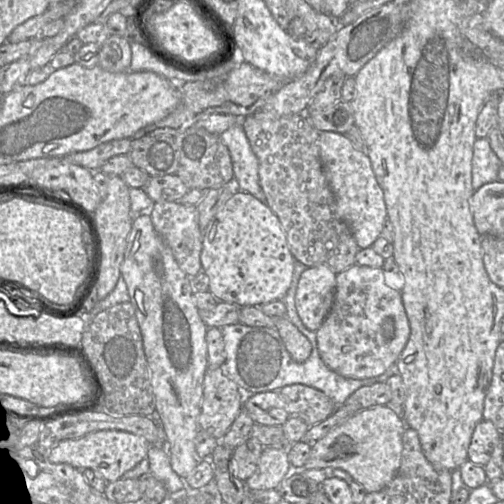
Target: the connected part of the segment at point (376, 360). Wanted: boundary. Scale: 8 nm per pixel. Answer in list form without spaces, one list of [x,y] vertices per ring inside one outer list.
[[[355,263],[336,275],[334,302],[316,337],[319,354],[331,370],[346,378],[367,379],[397,363],[410,333],[401,291],[386,283],[382,268]]]

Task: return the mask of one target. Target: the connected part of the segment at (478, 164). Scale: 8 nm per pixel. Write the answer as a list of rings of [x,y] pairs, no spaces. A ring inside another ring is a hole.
[[[476,138],[472,158],[472,187],[474,191],[484,184],[497,181],[501,165],[501,161],[491,149],[488,138]]]

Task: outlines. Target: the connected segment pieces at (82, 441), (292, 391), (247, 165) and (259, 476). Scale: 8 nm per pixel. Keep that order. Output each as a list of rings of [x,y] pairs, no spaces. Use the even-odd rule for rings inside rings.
[[[100,430],[80,438],[59,441],[42,456],[53,464],[65,463],[79,470],[91,469],[109,483],[119,480],[125,472],[146,458],[149,446],[143,437],[129,432]]]
[[[304,384],[287,385],[278,392],[290,416],[298,416],[310,426],[326,420],[337,407],[322,391]]]
[[[238,122],[219,137],[230,152],[236,191],[247,192],[265,203],[266,197],[259,183],[259,161],[242,124]]]
[[[265,447],[261,453],[255,473],[244,483],[248,491],[277,489],[290,471],[287,449]]]

